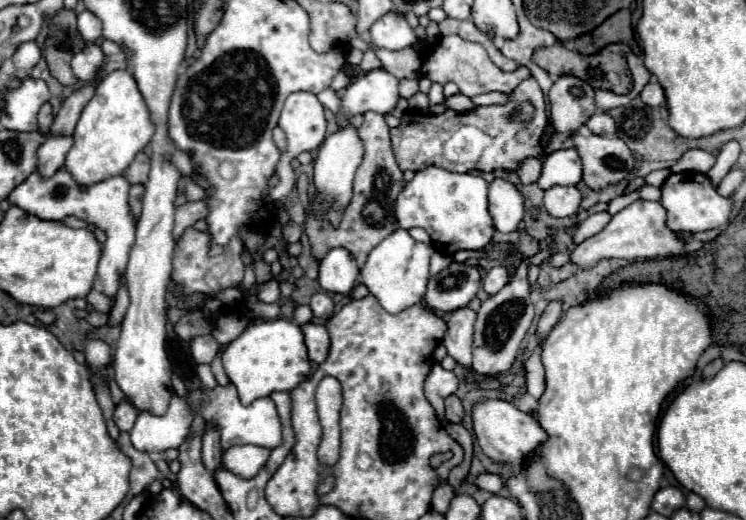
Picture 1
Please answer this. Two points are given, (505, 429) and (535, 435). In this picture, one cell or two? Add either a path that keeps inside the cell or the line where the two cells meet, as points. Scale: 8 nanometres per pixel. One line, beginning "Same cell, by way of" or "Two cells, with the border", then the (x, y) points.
Same cell, by way of (522, 440)

